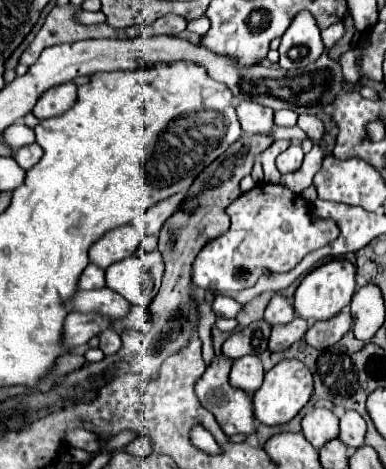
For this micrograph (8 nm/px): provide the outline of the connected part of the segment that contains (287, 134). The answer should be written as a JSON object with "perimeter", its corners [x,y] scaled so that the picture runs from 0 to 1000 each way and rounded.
{"perimeter":[[[769,267],[762,271],[718,271],[712,269],[705,277],[705,294],[710,299],[720,296],[746,296],[754,299],[759,294],[767,294],[777,301],[788,301],[793,296],[801,296],[795,292],[793,284],[780,277]]]}

